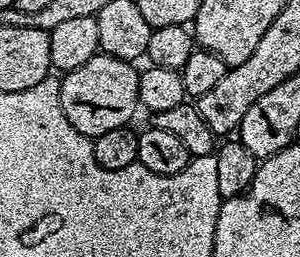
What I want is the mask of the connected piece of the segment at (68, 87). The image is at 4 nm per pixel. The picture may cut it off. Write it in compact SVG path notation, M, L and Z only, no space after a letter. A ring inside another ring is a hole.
M99 51L88 63L76 67L76 71L65 74L58 87L60 107L76 127L88 138L104 135L104 131L125 129L131 124L134 112L139 112L138 75L139 70L124 59L116 59L112 55Z

